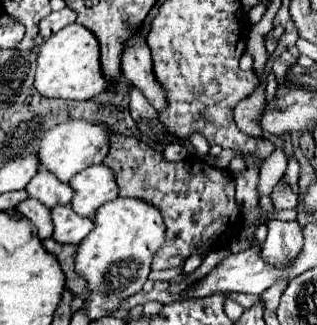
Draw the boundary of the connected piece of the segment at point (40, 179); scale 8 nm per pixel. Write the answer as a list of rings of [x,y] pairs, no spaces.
[[[39,170],[31,182],[25,188],[31,198],[41,200],[45,206],[55,208],[61,204],[69,204],[71,198],[75,196],[75,190],[71,188],[69,182],[61,182],[47,170]]]

